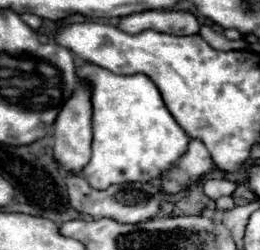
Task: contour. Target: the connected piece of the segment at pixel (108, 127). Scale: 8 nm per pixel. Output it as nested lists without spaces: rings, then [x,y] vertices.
[[[82,65],[84,77],[92,83],[94,103],[94,143],[92,159],[80,175],[94,189],[106,189],[114,183],[152,181],[170,171],[182,155],[190,137],[166,109],[160,91],[146,75],[116,75],[98,65]]]

